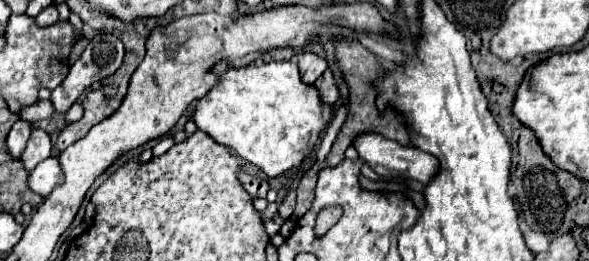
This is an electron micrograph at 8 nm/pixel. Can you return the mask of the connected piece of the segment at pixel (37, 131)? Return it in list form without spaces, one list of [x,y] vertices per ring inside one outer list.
[[[31,128],[31,138],[29,138],[27,148],[21,156],[21,162],[31,172],[41,160],[51,156],[51,150],[53,150],[53,144],[51,144],[49,134],[41,128]]]

